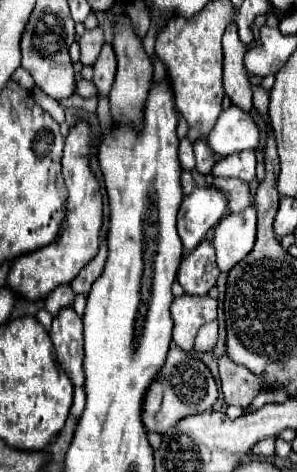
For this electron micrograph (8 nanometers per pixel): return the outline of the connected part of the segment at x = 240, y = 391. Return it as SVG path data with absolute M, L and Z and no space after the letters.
M229 356L219 360L219 380L227 404L251 404L263 388L263 378L235 364Z

